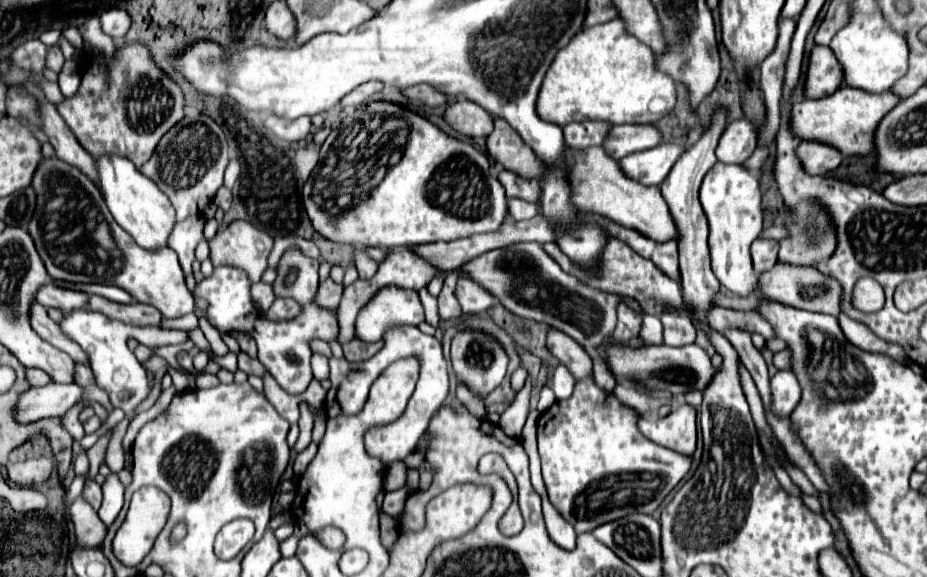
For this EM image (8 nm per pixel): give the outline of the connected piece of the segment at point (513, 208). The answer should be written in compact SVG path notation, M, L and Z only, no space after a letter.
M509 199L509 219L523 221L533 219L537 215L537 205L523 201L523 199Z

